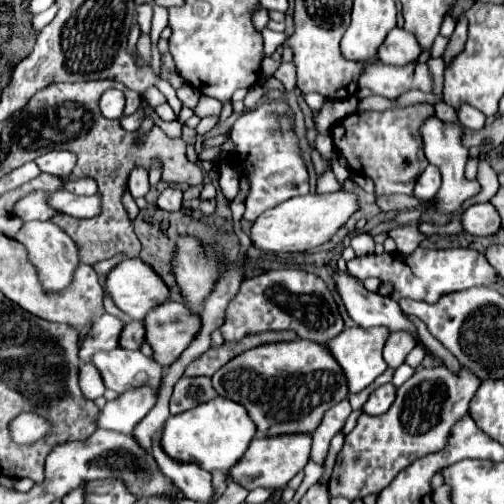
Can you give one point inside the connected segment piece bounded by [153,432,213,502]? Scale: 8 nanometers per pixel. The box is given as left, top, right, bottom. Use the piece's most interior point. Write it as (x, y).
(194, 482)

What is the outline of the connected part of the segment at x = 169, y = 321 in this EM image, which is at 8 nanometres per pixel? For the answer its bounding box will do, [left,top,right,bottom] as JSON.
[145,300,201,368]

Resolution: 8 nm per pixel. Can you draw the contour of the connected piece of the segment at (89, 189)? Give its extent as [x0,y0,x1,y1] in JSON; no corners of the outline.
[65,178,97,196]

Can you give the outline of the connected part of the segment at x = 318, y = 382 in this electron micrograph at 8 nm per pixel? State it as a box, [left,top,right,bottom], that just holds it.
[213,340,349,436]

